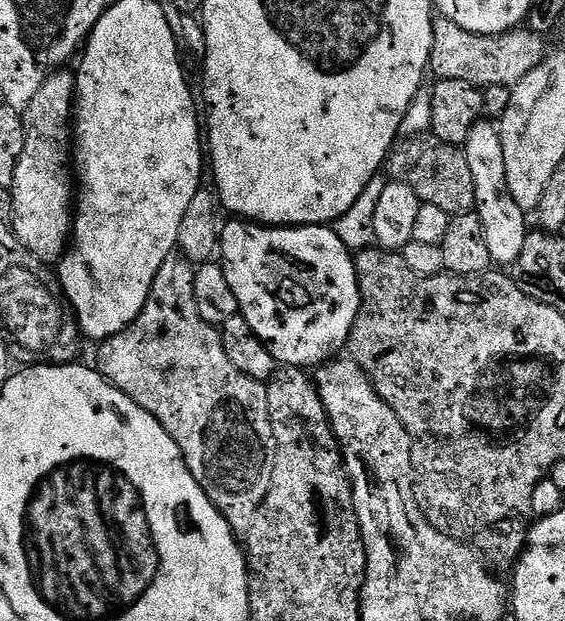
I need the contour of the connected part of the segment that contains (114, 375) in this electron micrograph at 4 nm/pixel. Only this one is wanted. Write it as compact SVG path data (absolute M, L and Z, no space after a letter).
M175 253L160 265L160 273L152 281L152 289L146 298L142 312L120 333L116 333L110 339L101 340L98 351L98 363L96 369L116 389L123 391L128 397L132 397L139 407L150 405L150 389L156 393L170 395L182 379L190 379L196 367L216 367L220 363L227 363L229 360L223 347L221 332L217 326L209 323L200 315L197 308L196 295L193 292L193 281L195 264Z

